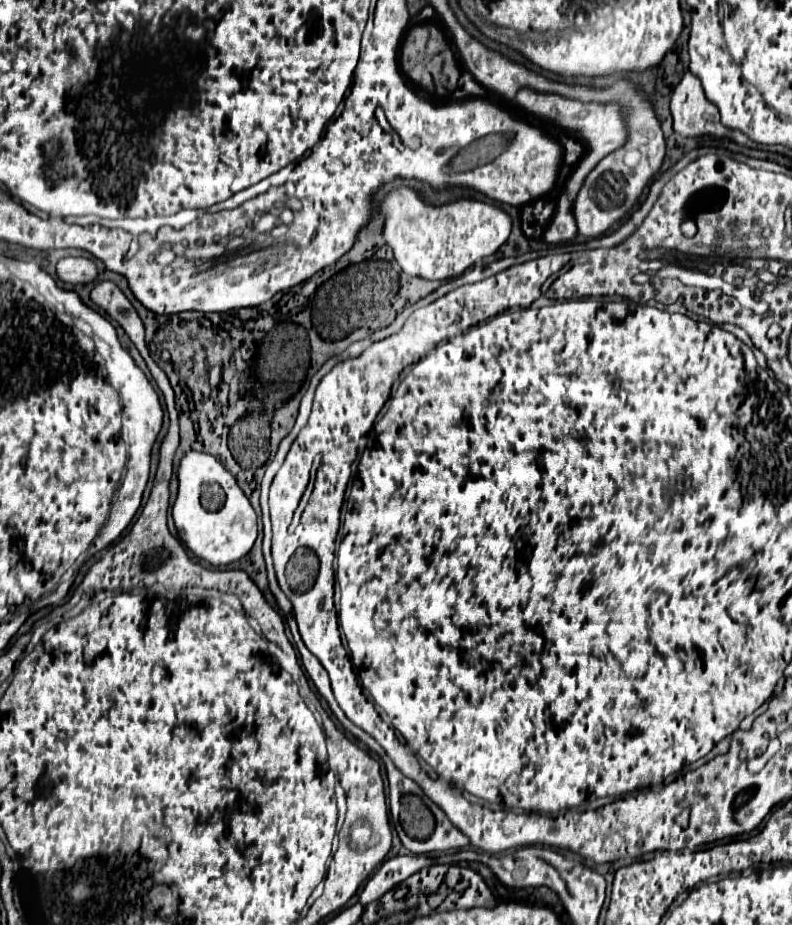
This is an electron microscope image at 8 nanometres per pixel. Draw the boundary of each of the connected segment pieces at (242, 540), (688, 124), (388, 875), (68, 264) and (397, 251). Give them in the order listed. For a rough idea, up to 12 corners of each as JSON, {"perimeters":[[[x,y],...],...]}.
{"perimeters":[[[208,453],[178,467],[180,539],[211,566],[242,559],[256,513]],[[686,73],[670,101],[680,137],[716,137],[718,117]],[[426,855],[386,859],[360,895],[378,901],[386,891],[432,863]],[[64,257],[56,271],[64,283],[92,283],[98,277],[94,261]],[[396,187],[378,211],[406,275],[455,278],[496,253],[512,217]]]}

